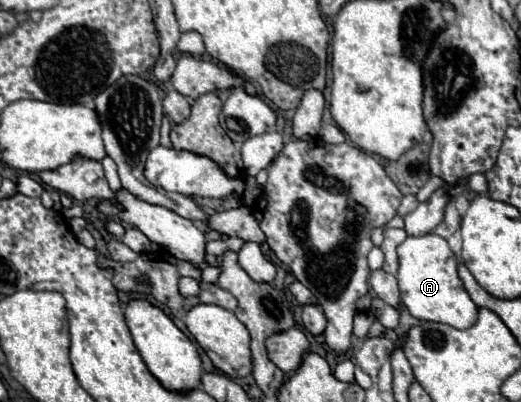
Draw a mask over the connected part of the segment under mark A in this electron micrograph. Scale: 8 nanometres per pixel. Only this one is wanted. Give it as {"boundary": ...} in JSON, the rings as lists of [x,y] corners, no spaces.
{"boundary":[[[434,233],[422,235],[422,237],[406,237],[402,245],[398,245],[398,257],[400,257],[400,269],[398,269],[398,287],[400,287],[400,297],[406,309],[410,311],[412,317],[420,321],[438,321],[452,325],[456,329],[468,329],[476,323],[478,319],[478,307],[470,299],[468,291],[464,289],[460,277],[458,277],[458,257],[452,253],[448,247],[446,239]]]}

